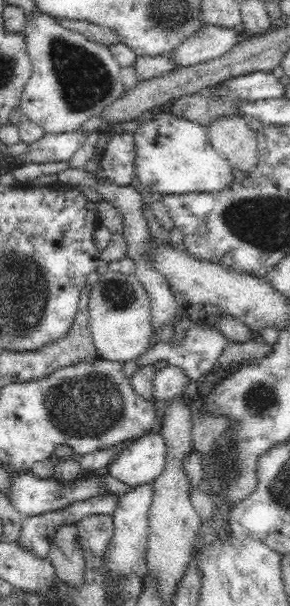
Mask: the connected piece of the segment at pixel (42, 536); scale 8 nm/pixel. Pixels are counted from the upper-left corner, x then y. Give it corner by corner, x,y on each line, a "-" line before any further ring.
119,495
106,497
95,497
86,501
70,504
68,507
53,511
44,512
35,516
24,516
22,529
20,530
17,545
21,549
31,551
37,559
44,559
52,547
52,540
55,532
64,524
75,525
84,516
92,514
112,514
117,508

